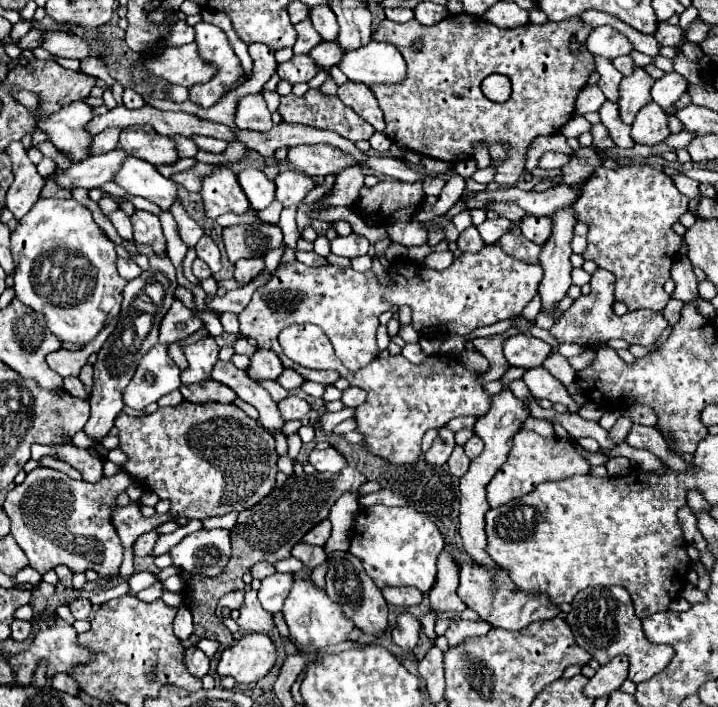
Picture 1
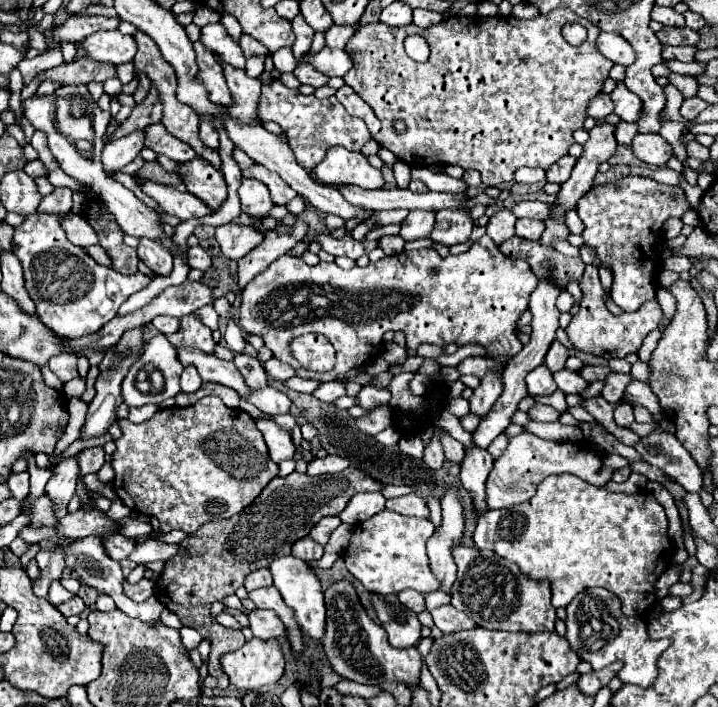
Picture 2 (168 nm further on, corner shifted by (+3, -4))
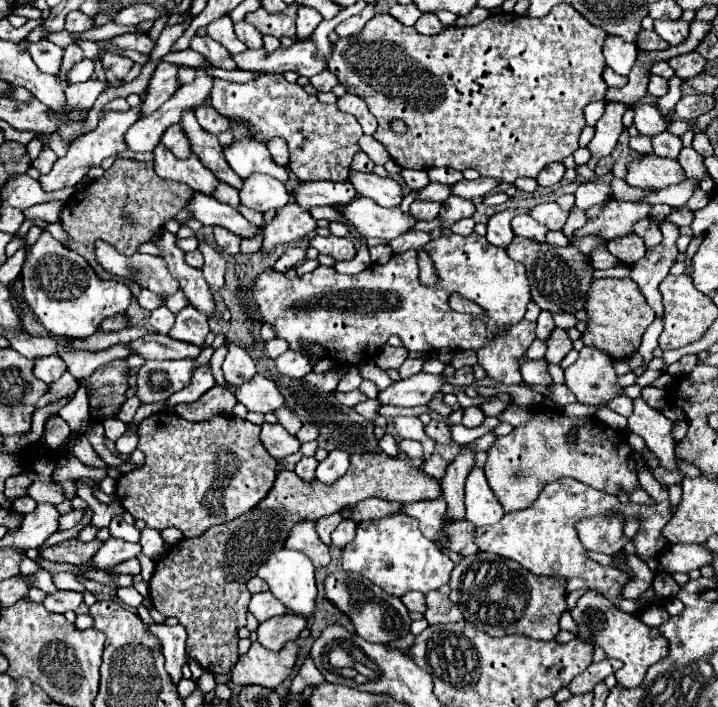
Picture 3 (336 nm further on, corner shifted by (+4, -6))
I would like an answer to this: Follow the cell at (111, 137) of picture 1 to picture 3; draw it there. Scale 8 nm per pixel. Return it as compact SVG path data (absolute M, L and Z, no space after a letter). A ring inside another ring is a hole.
M160 62L148 84L146 98L142 100L142 116L148 116L158 110L178 88L180 84L176 84L176 64Z

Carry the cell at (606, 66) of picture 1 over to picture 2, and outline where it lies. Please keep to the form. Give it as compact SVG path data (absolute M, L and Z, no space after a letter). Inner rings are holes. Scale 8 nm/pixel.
M617 82L617 88L611 92L611 100L615 104L615 114L621 118L621 120L627 120L627 122L637 122L639 116L641 116L641 100L625 88L623 82Z

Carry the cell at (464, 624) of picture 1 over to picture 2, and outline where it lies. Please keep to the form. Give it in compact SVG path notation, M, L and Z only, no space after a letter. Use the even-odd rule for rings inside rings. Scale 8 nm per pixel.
M451 604L433 610L431 616L433 616L433 620L435 620L435 626L437 626L443 634L455 634L455 632L461 632L461 630L477 628L477 624L475 624L465 612L459 612L459 610L453 608Z

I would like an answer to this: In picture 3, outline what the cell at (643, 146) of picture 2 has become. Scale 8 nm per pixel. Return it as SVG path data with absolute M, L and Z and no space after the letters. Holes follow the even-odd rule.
M648 154L642 156L640 162L632 162L626 176L628 186L642 190L662 190L670 184L680 184L684 180L684 170L676 160L660 158L656 154Z

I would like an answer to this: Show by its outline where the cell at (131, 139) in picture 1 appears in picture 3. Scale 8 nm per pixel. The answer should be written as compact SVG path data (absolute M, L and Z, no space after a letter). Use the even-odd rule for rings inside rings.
M170 126L164 136L162 136L162 144L174 152L176 158L184 160L184 158L190 158L192 156L192 150L190 150L190 140L188 136L184 134L182 128L178 126Z

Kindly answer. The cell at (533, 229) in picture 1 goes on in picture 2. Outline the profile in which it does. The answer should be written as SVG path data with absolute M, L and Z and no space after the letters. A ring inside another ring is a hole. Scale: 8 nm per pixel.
M521 218L517 220L515 224L515 234L519 238L525 238L525 240L539 240L541 234L545 230L545 224L541 220L529 220L529 218Z

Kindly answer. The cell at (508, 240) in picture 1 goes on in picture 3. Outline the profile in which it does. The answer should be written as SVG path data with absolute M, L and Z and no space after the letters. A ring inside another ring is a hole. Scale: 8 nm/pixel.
M514 238L510 246L506 248L508 256L522 262L526 266L526 274L530 280L530 292L532 300L542 308L552 314L556 312L568 312L576 314L578 310L584 310L586 304L586 294L588 288L594 280L594 268L588 256L584 256L576 246L548 246L546 242L532 242L528 238Z

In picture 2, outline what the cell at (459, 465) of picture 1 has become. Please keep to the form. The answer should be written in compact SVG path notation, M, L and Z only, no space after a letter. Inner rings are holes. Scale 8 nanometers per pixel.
M443 436L441 438L441 444L443 444L443 450L445 450L445 458L449 462L455 462L455 464L461 464L463 456L465 456L465 450L461 446L461 442L457 442L455 438L451 436Z

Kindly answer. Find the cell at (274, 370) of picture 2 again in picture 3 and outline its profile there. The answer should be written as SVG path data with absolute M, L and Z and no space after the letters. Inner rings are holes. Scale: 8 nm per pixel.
M292 350L278 356L276 366L282 374L292 376L292 378L304 378L308 372L312 372L312 364L310 364L308 356L302 352L292 352Z

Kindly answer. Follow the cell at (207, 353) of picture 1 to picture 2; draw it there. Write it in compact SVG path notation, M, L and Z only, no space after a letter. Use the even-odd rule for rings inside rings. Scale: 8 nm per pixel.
M193 314L183 316L179 332L175 332L167 338L175 348L197 348L205 354L213 354L213 350L217 346L211 336L211 330L207 326L203 326Z

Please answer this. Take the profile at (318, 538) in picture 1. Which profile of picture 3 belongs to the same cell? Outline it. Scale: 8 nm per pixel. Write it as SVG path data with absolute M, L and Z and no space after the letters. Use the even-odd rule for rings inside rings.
M340 514L324 516L324 518L320 518L320 520L316 522L316 532L318 532L318 536L320 536L320 540L322 540L324 544L330 544L330 534L332 534L332 530L334 530L340 522L342 522L342 516L340 516Z

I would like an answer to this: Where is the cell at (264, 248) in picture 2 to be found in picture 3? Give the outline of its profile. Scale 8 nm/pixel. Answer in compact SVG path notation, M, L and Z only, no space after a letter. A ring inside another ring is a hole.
M290 202L284 208L278 208L274 220L270 224L266 224L262 250L270 252L278 244L288 244L292 240L300 240L306 234L314 232L314 228L316 228L316 220L310 216L310 212L306 212L298 204Z

